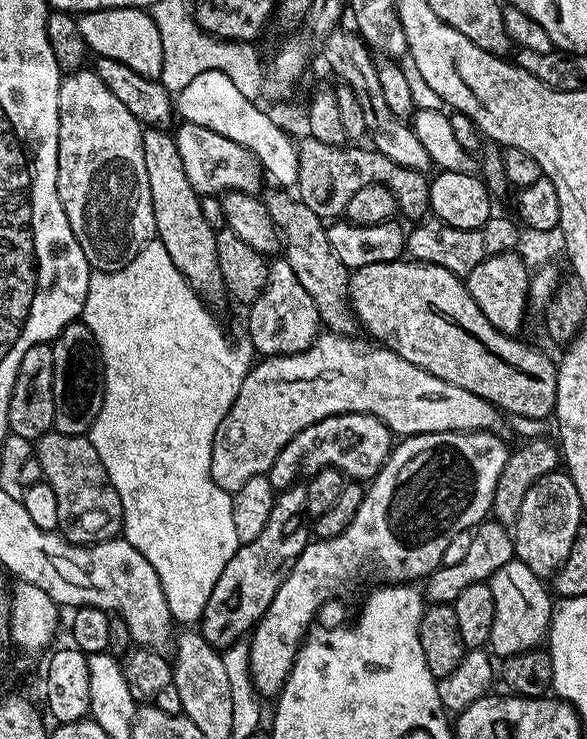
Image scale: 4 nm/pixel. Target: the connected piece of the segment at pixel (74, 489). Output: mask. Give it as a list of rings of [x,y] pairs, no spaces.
[[[55,430],[41,436],[34,444],[34,457],[42,466],[44,480],[54,490],[54,499],[58,501],[58,522],[56,528],[61,536],[72,544],[100,544],[103,540],[115,540],[124,527],[122,502],[98,458],[98,450],[89,442],[87,436],[71,436]]]

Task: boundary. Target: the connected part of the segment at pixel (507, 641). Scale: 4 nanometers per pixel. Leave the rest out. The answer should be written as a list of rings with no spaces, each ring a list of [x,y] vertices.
[[[514,558],[506,562],[502,570],[495,572],[487,583],[494,594],[494,626],[490,626],[488,639],[491,655],[503,658],[519,652],[528,652],[532,648],[540,648],[545,643],[548,627],[552,625],[554,607],[553,597],[542,577],[534,574],[530,566]]]

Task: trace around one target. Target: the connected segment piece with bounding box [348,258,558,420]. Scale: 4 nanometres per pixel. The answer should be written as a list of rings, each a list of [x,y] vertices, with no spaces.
[[[401,258],[394,262],[378,262],[374,266],[362,266],[355,269],[348,277],[348,299],[352,301],[352,311],[356,313],[356,319],[361,329],[365,328],[372,336],[377,336],[379,343],[388,348],[391,352],[397,352],[406,362],[414,362],[422,370],[442,378],[442,382],[450,382],[454,386],[462,386],[462,390],[470,390],[470,394],[478,394],[478,398],[489,400],[491,404],[501,413],[509,412],[512,416],[521,416],[524,420],[544,420],[553,415],[556,407],[556,370],[558,367],[555,359],[551,360],[544,352],[539,352],[536,348],[531,348],[528,344],[523,344],[523,339],[502,334],[490,322],[486,322],[486,314],[478,310],[478,302],[470,298],[467,283],[461,277],[456,276],[450,270],[442,266],[425,264],[419,260],[411,258]]]

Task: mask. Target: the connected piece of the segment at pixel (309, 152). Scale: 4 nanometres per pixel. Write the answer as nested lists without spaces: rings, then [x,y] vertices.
[[[310,135],[303,137],[298,144],[298,178],[295,191],[302,202],[314,210],[325,222],[335,221],[344,216],[346,202],[362,190],[362,186],[381,184],[394,194],[399,215],[409,216],[412,222],[423,221],[429,215],[428,185],[429,177],[417,169],[408,169],[386,158],[371,146],[326,146],[318,138]]]

